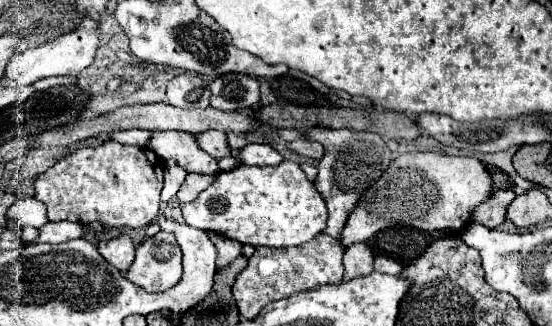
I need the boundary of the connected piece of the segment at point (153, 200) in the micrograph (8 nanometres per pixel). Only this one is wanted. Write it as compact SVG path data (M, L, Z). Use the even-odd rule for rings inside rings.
M109 142L101 148L83 148L61 158L33 182L33 198L47 206L49 222L99 222L103 228L145 228L159 212L163 190L163 162L145 146Z

